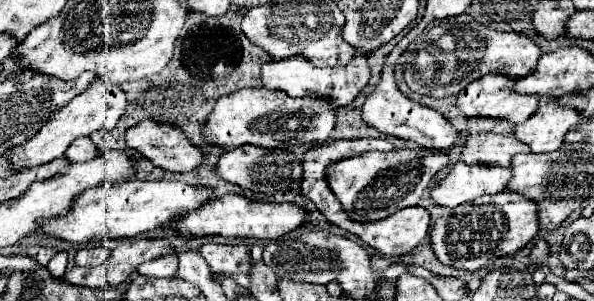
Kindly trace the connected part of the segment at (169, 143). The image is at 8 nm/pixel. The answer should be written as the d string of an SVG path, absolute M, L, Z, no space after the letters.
M140 121L134 127L134 141L144 141L148 147L132 147L148 157L156 167L168 171L194 171L206 161L206 155L190 143L190 139L170 125L158 125L156 121Z

